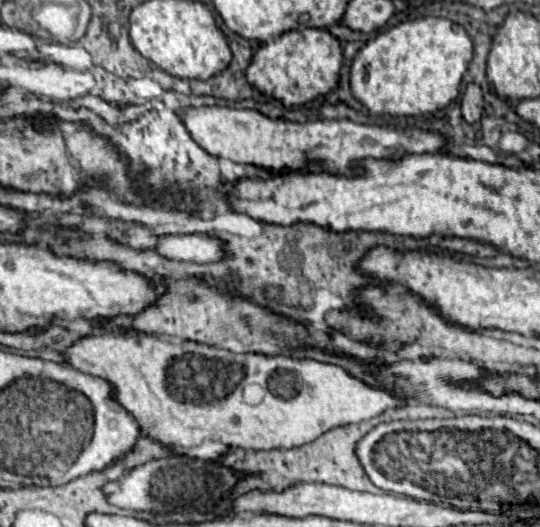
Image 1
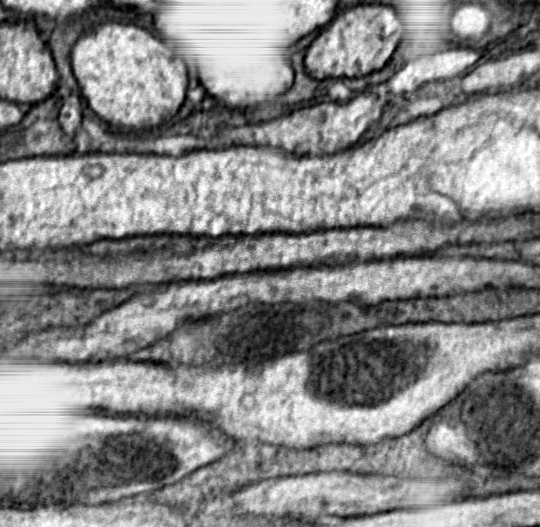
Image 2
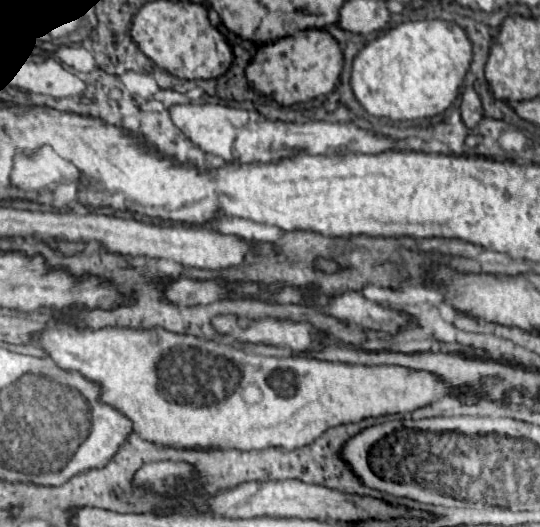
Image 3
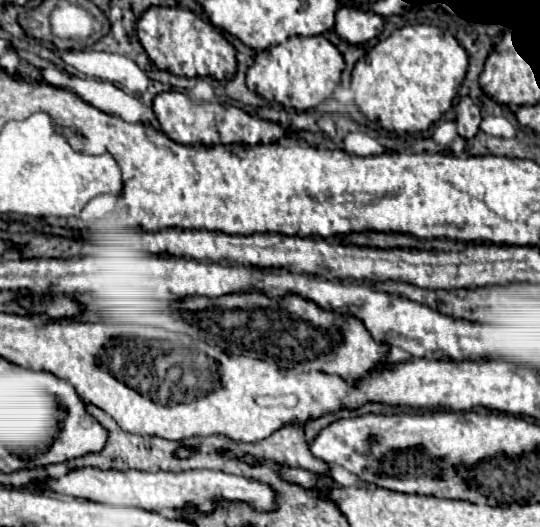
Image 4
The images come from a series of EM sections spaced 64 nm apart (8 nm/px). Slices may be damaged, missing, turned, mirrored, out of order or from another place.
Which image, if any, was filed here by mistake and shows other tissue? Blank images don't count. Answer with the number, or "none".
none

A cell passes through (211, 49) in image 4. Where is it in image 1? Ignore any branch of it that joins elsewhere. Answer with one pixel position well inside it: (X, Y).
(179, 35)

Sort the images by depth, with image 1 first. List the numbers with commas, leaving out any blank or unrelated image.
1, 3, 2, 4

